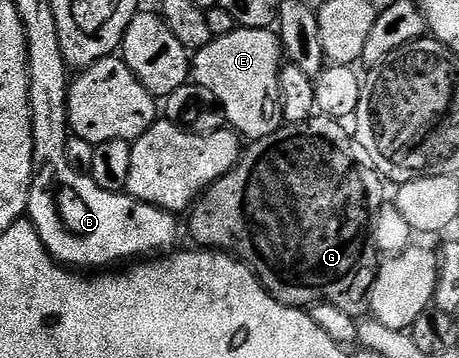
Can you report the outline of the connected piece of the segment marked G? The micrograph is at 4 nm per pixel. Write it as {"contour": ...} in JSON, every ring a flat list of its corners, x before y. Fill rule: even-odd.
{"contour":[[313,117,306,123,282,125,274,133,270,133,270,137,262,137,249,142,243,148,240,160,218,182,207,187,191,208,187,216,189,219,188,227,186,223,186,231,187,234,188,231,192,234,192,239,196,242,193,244,200,249,216,248,225,253,231,253,253,271,260,284,270,292,274,299,288,307,311,309,317,303,329,303,342,309,342,313,350,313,354,317,363,316,370,307,372,282,376,280,378,270,378,252,372,243,372,217,382,206,382,198,380,199,382,176,372,170,371,166,366,165,364,156,358,153,349,128,347,131,344,127,347,126,343,122,334,119]]}

